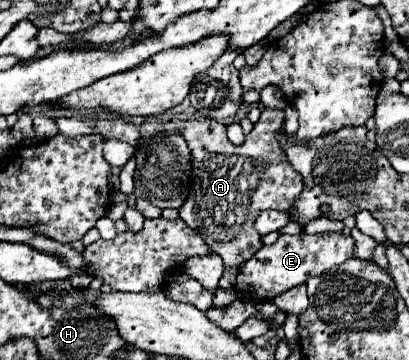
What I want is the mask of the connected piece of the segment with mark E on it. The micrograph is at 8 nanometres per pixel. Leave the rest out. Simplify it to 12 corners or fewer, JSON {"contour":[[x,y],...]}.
{"contour":[[340,232],[280,236],[238,272],[236,292],[272,300],[352,258]]}

